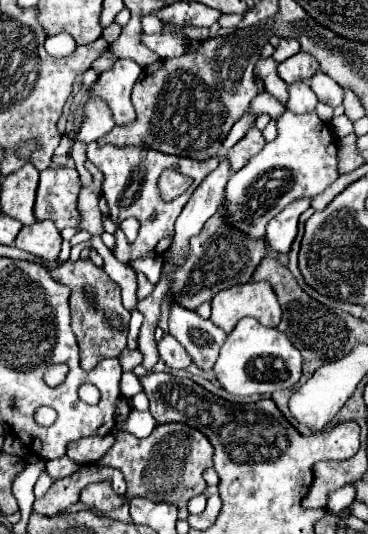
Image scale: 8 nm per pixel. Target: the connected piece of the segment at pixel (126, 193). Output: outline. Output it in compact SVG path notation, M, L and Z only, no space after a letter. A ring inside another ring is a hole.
M96 142L88 144L86 156L104 174L102 196L108 202L112 222L120 224L128 216L134 216L140 222L140 232L138 232L138 238L134 240L132 246L128 244L122 230L114 232L116 246L112 248L112 254L122 264L134 262L138 258L156 258L168 250L170 240L172 240L172 232L174 232L174 220L178 218L184 204L188 202L188 194L192 194L192 188L198 186L218 166L216 158L208 158L206 162L196 162L196 160L188 160L188 158L176 158L170 154L162 154L162 152L156 152L150 148L130 148L130 146L116 148L110 144L98 146ZM180 162L186 162L186 174L194 178L194 184L182 196L178 196L174 202L162 202L160 196L156 194L156 178L164 168L180 166Z

